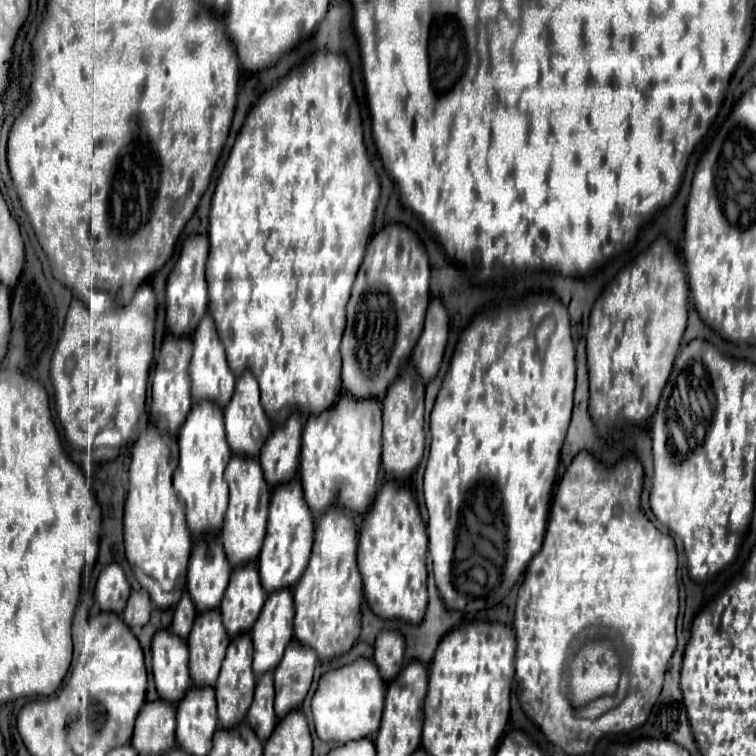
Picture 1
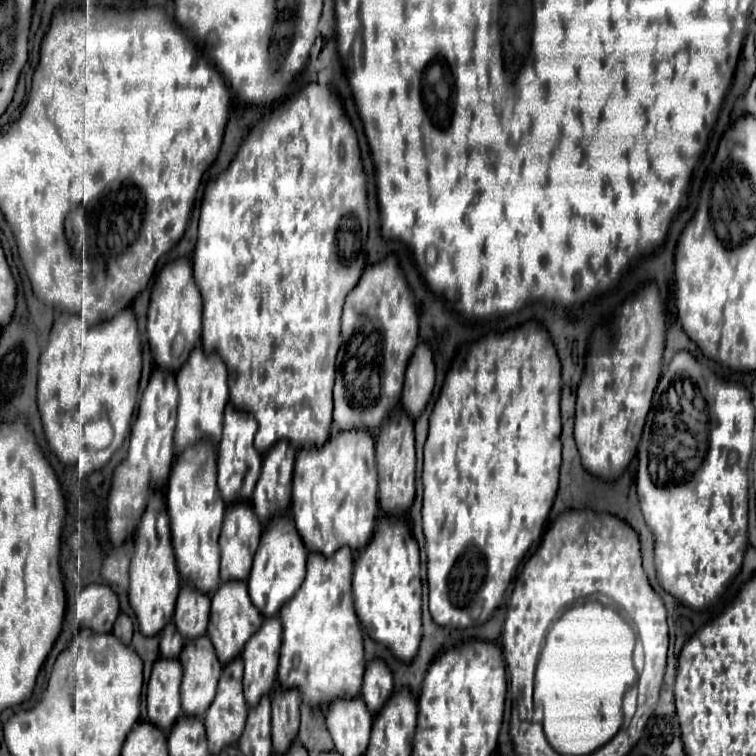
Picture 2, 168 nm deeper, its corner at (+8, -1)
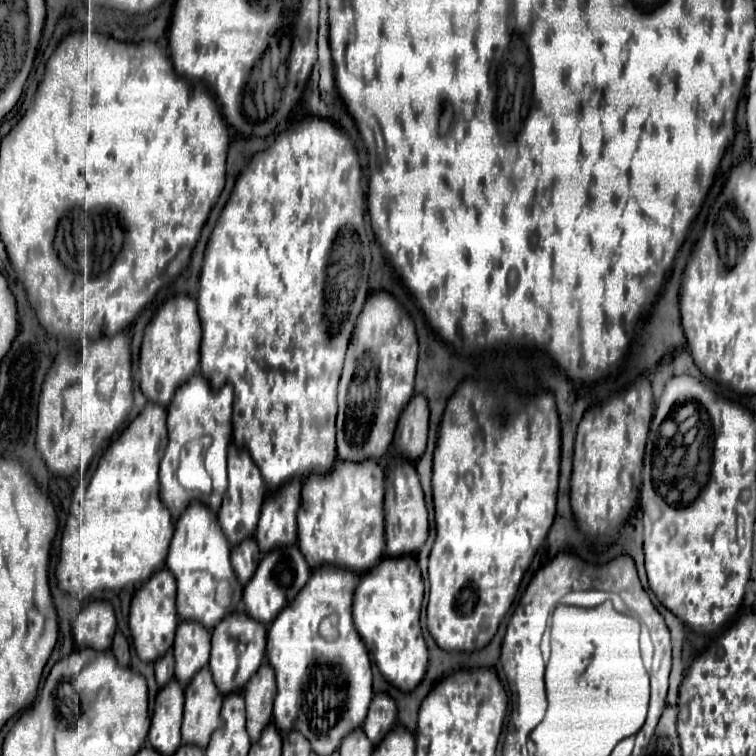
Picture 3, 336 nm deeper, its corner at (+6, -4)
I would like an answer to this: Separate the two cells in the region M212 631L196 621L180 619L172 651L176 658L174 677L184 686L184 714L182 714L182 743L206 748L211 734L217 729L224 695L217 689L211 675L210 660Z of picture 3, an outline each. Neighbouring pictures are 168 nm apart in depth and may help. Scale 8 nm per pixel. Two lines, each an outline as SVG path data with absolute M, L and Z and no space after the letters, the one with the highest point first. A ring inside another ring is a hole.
M180 619L172 651L176 658L174 677L184 687L210 660L212 631L196 621Z
M205 665L193 675L184 687L184 714L182 714L182 743L206 748L211 734L217 729L224 695L217 689L209 665Z

